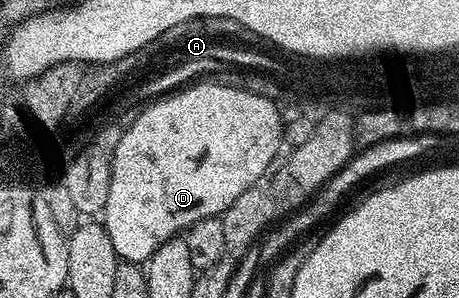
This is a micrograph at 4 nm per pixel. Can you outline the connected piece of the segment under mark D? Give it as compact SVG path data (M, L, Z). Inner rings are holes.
M201 83L178 88L146 104L139 119L131 123L124 133L116 138L117 146L111 149L110 190L107 193L107 201L103 210L103 224L107 235L111 235L111 243L121 261L144 263L159 246L170 241L172 237L184 234L186 229L190 229L192 225L199 223L205 217L216 217L223 214L243 191L247 191L248 188L256 186L261 181L260 177L268 171L269 164L277 157L277 148L283 145L283 118L281 119L281 113L276 109L278 106L272 100L264 98L263 95L257 95L246 87L236 89L233 85L199 84Z

